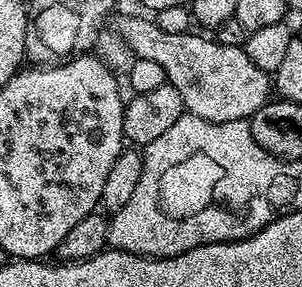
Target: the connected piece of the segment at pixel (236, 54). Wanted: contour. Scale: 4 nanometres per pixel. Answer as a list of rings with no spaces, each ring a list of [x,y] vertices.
[[[122,16],[115,22],[114,28],[118,36],[131,48],[139,60],[156,62],[164,69],[167,84],[171,84],[182,99],[183,109],[196,118],[204,118],[208,122],[236,122],[249,121],[250,115],[260,106],[268,103],[272,96],[272,80],[252,58],[248,58],[245,47],[224,46],[217,39],[206,36],[194,36],[193,31],[184,34],[168,34],[168,30],[160,30],[160,26],[153,19],[145,20],[142,16]]]

